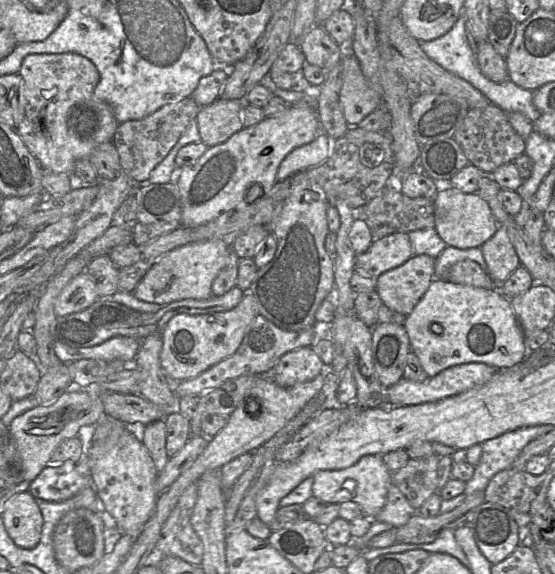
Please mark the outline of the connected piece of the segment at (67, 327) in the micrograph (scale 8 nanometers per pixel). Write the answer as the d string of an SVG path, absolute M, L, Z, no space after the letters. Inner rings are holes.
M235 286L222 296L212 295L207 299L183 299L162 306L154 313L144 313L131 309L112 300L112 296L97 299L90 307L63 317L57 317L54 326L53 341L56 340L71 347L93 347L115 336L128 336L145 339L161 333L166 324L177 314L210 314L229 311L235 308L245 295L245 291Z

